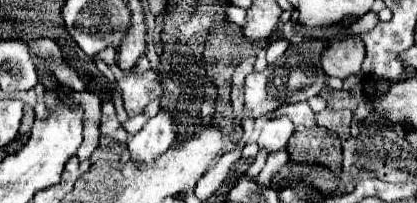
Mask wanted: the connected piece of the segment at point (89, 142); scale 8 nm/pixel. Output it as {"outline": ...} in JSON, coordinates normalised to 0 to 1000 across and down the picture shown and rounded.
{"outline":[[[221,448],[173,458],[173,498],[201,537],[201,704],[187,734],[187,783],[206,793],[240,714],[240,488]]]}

